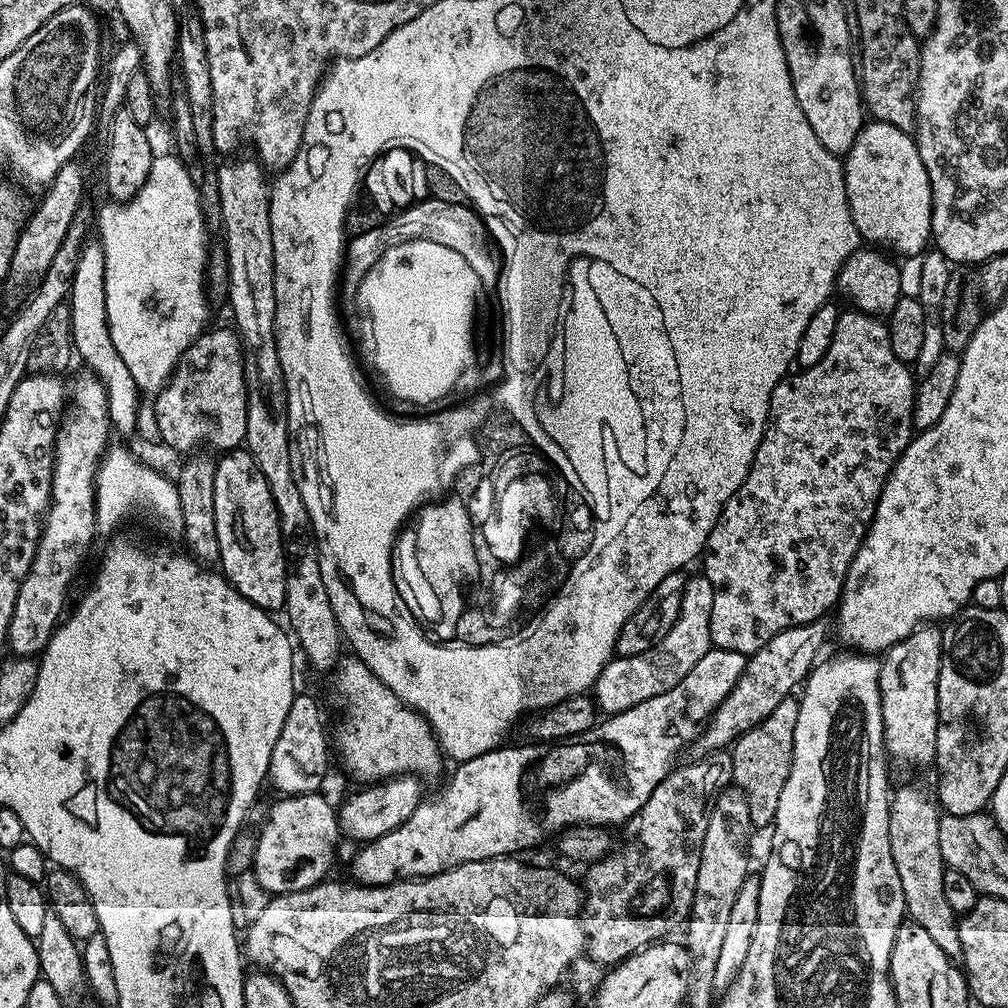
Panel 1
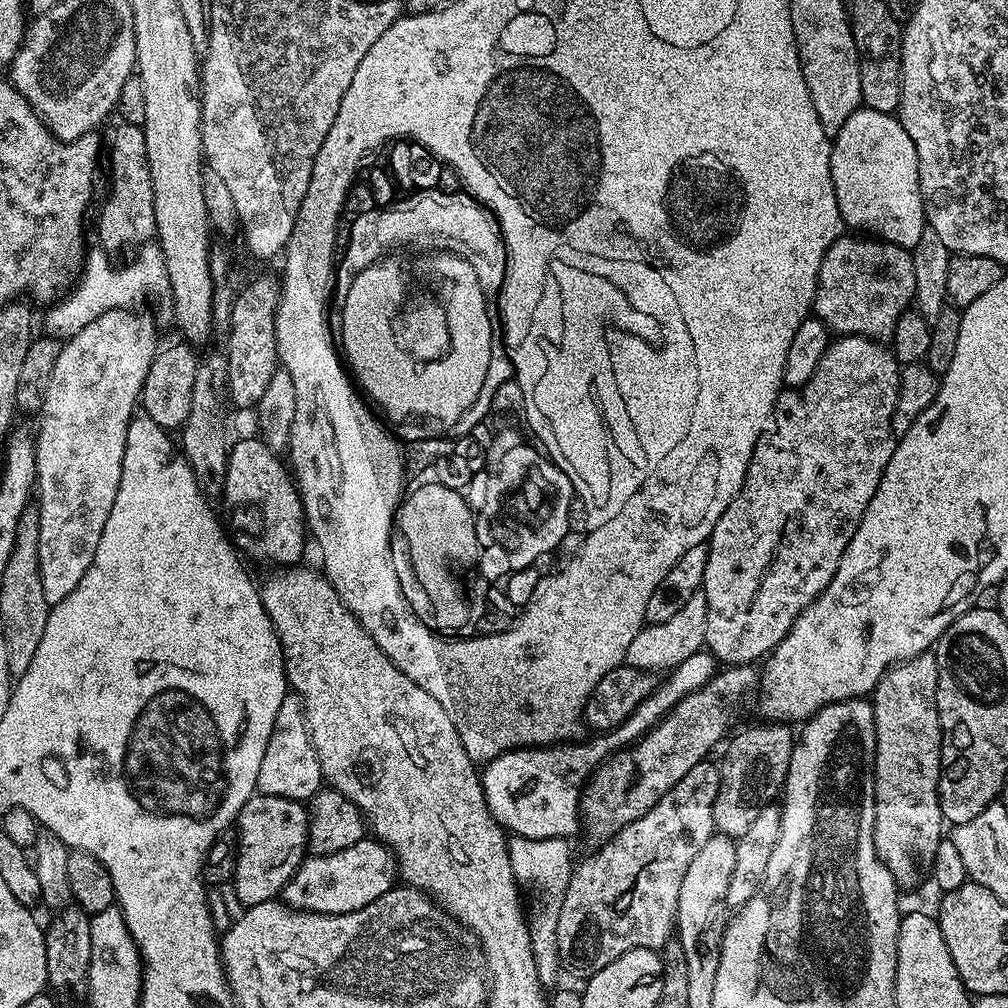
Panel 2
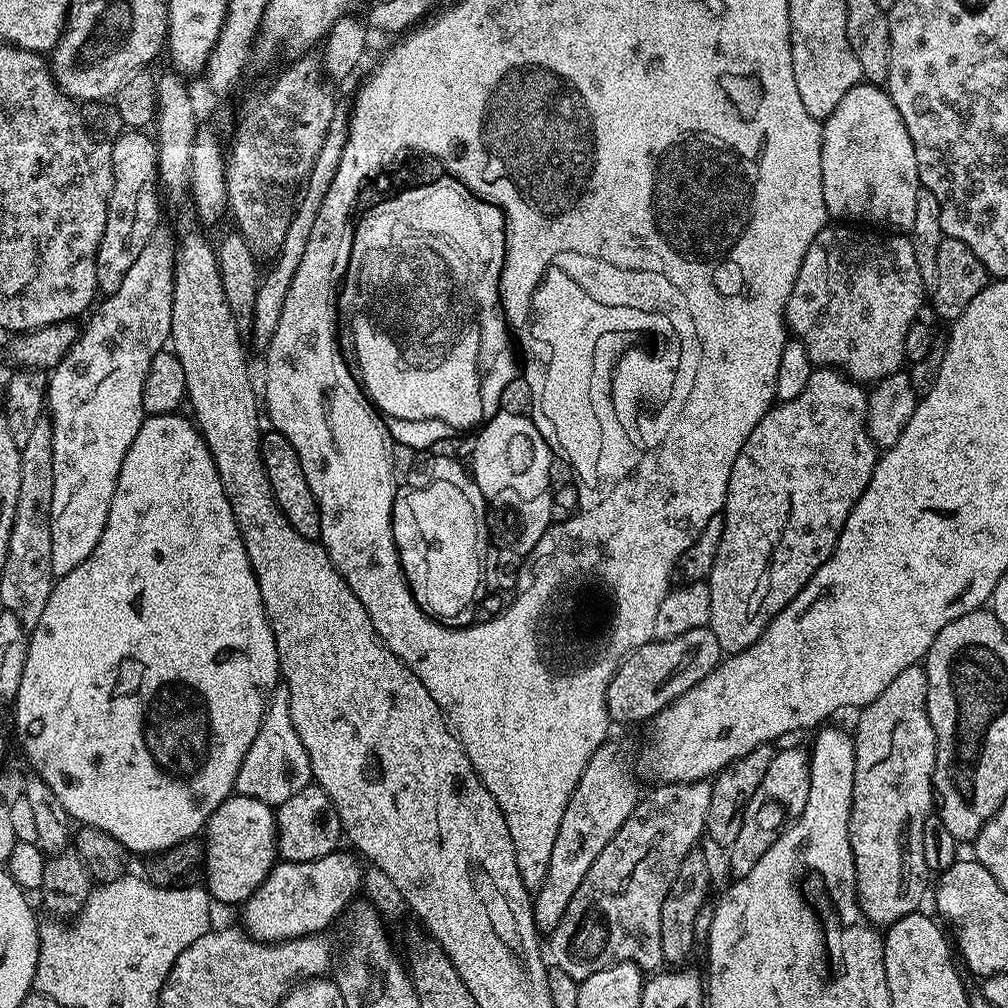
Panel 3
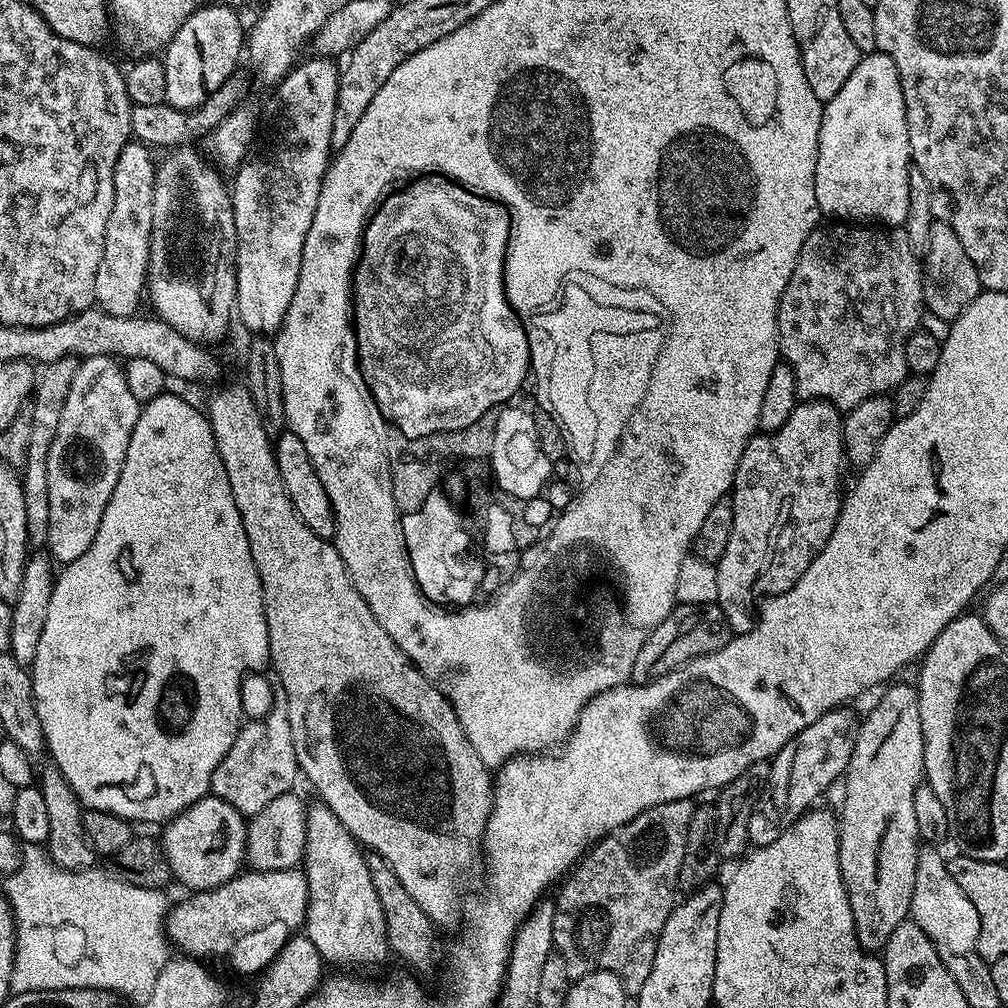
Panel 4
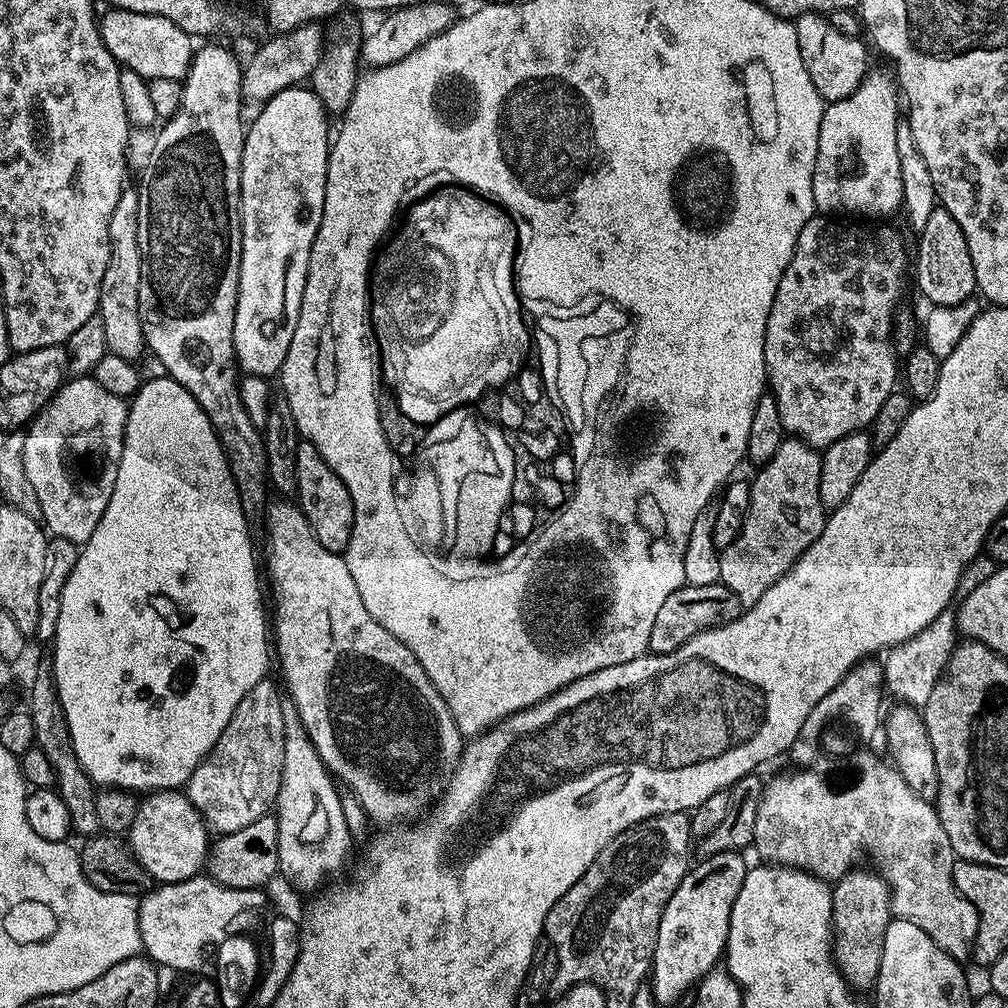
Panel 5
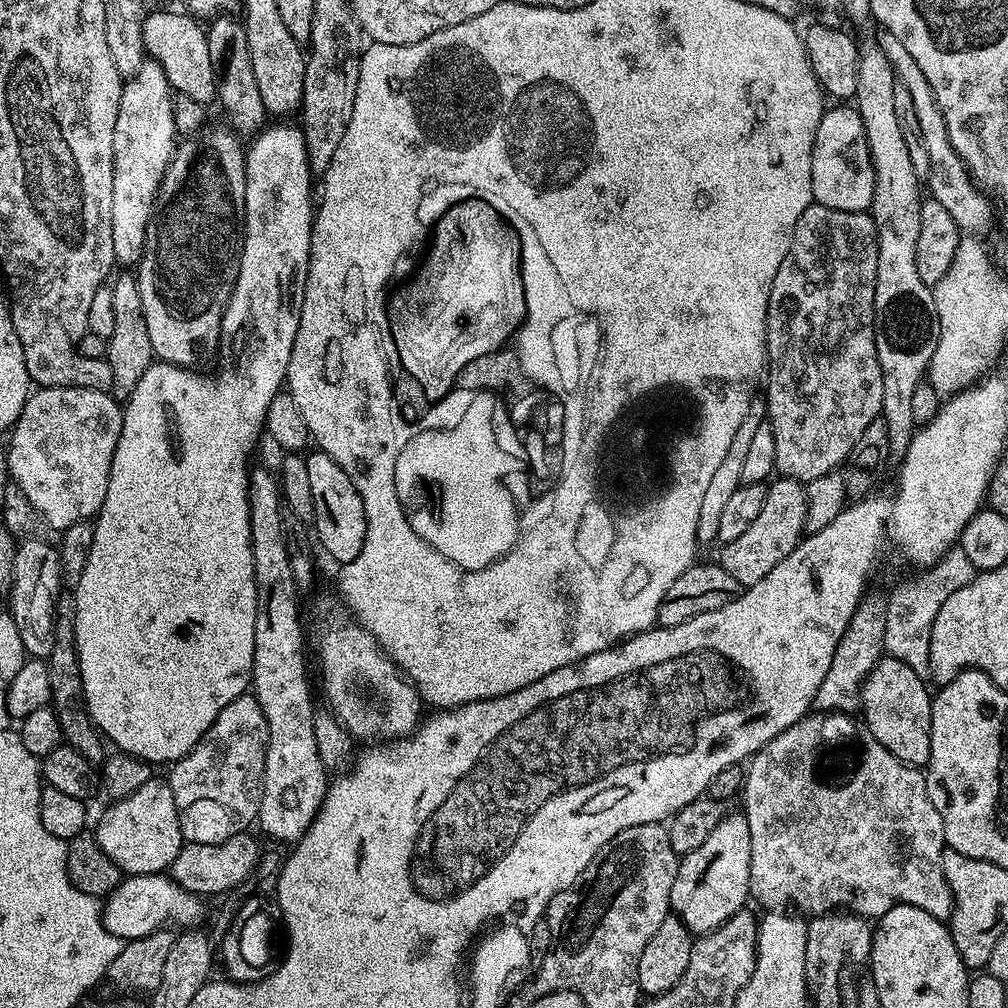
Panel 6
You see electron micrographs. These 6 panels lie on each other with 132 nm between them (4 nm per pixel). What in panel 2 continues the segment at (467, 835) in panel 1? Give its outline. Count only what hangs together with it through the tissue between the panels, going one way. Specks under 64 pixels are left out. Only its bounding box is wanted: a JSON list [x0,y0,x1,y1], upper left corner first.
[282,652,718,914]

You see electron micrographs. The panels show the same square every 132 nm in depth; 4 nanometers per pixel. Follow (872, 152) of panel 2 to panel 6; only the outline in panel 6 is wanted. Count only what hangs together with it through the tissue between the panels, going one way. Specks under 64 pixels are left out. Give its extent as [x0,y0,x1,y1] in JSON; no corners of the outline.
[812,106,874,212]

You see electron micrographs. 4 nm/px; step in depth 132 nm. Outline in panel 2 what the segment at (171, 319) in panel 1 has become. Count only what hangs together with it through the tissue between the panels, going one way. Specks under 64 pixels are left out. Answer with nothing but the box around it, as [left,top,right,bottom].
[43,242,169,342]

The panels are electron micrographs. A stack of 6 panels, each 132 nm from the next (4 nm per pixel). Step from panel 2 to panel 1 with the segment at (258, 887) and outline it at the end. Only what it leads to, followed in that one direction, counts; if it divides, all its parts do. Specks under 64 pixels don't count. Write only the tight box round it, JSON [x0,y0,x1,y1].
[251,792,342,896]

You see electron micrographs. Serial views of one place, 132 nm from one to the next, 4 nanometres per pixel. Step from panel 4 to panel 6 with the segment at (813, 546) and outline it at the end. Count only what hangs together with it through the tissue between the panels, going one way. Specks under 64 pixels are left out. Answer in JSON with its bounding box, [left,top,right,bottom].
[718,478,808,586]

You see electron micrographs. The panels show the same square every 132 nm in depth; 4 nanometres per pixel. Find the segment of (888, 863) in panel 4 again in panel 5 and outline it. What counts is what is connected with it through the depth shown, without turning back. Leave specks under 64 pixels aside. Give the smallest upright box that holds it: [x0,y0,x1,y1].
[832,872,893,990]

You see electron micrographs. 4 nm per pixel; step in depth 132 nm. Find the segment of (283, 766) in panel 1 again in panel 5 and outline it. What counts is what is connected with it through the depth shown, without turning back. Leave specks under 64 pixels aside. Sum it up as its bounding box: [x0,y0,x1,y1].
[186,678,282,833]

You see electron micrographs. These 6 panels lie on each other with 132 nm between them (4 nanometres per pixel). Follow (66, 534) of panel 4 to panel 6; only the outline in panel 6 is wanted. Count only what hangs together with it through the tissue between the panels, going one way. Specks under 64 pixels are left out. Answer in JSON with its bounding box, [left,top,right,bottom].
[6,387,124,530]

